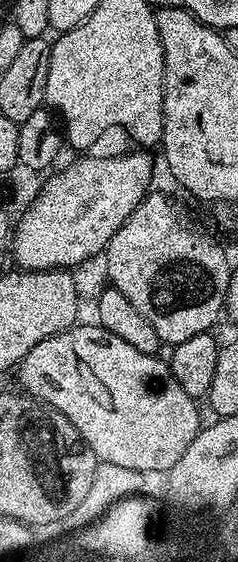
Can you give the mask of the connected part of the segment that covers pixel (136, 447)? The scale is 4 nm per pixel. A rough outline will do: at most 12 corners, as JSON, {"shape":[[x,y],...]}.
{"shape":[[68,327],[18,364],[99,462],[170,472],[199,407],[162,358]]}

